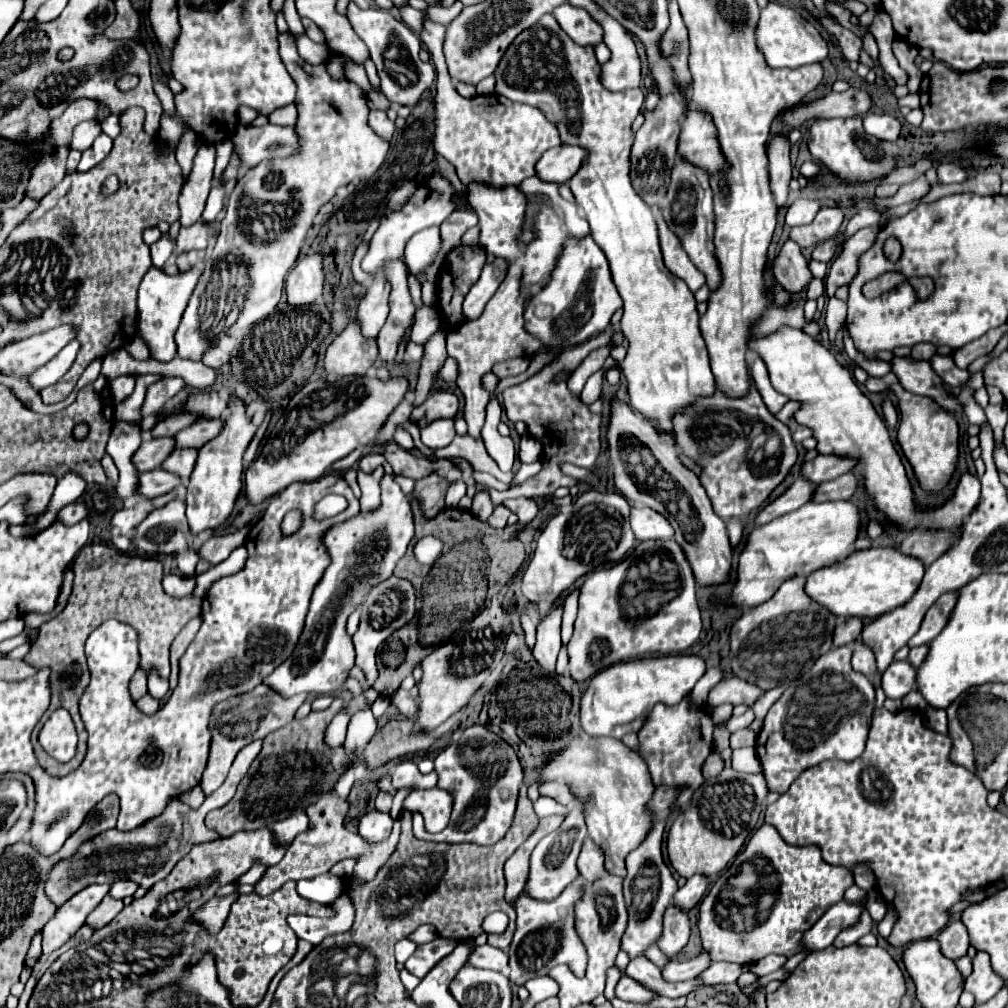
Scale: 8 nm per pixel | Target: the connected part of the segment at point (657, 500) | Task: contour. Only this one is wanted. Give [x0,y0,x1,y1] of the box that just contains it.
[606,398,732,586]

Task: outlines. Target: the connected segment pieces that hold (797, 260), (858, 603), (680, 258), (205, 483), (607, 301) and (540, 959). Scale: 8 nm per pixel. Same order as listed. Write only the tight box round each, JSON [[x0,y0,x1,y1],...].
[[774,240,814,294],[806,548,924,618],[658,218,706,292],[184,396,256,534],[524,236,622,348],[508,880,586,986]]

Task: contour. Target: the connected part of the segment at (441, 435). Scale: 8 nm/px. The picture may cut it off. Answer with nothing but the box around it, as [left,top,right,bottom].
[422,418,456,448]

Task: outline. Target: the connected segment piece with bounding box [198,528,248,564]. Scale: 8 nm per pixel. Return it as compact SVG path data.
M248 528L236 530L232 534L222 534L222 536L216 534L216 536L208 538L202 544L202 548L198 550L198 556L202 560L208 560L210 564L218 564L218 562L226 560L232 554L232 550L236 550L238 546L242 546L244 540L246 540L246 536L248 536Z

